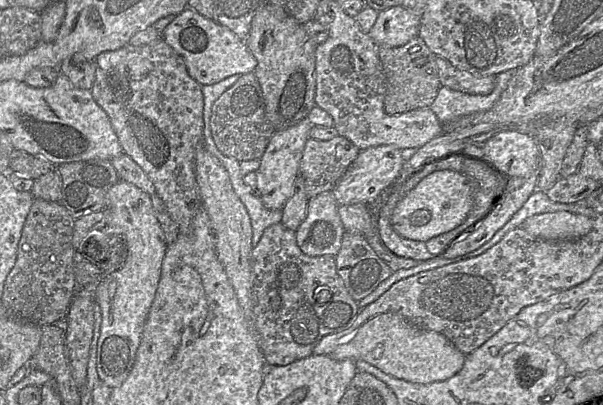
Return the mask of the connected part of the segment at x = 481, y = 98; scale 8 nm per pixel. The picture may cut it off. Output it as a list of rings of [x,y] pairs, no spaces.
[[[514,70],[495,75],[495,87],[488,95],[471,95],[441,86],[430,106],[442,124],[451,123],[459,117],[491,109],[499,100]]]

